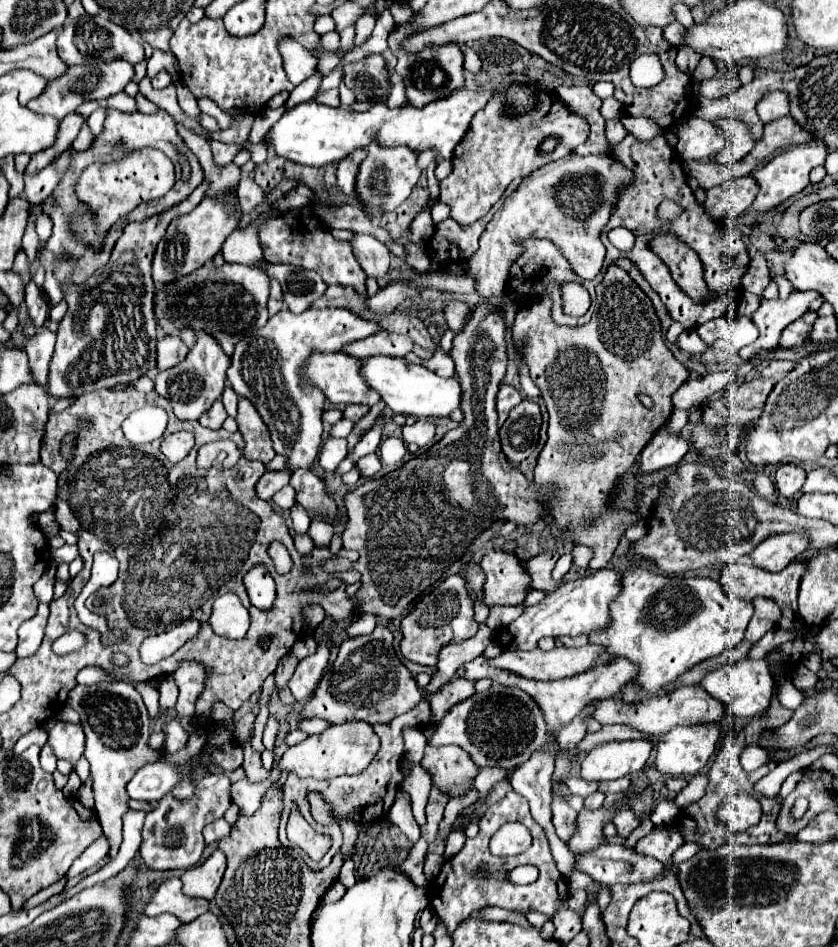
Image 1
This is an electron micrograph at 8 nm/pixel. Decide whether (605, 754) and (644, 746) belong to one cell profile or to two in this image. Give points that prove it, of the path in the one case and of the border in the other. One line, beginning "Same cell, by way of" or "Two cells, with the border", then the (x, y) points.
Same cell, by way of (624, 751)

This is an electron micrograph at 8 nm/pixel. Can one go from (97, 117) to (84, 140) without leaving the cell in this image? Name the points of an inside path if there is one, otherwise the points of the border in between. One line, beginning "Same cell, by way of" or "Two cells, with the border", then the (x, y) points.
Two cells, with the border (87, 122), (88, 127), (90, 128), (92, 135), (94, 136), (94, 140)

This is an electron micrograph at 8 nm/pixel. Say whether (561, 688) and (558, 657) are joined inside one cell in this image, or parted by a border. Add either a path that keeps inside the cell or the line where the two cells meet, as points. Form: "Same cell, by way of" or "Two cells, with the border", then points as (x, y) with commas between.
Two cells, with the border (505, 670), (511, 674), (521, 675), (521, 678), (548, 682), (585, 673), (592, 669), (592, 667), (595, 667), (599, 660), (606, 658)

